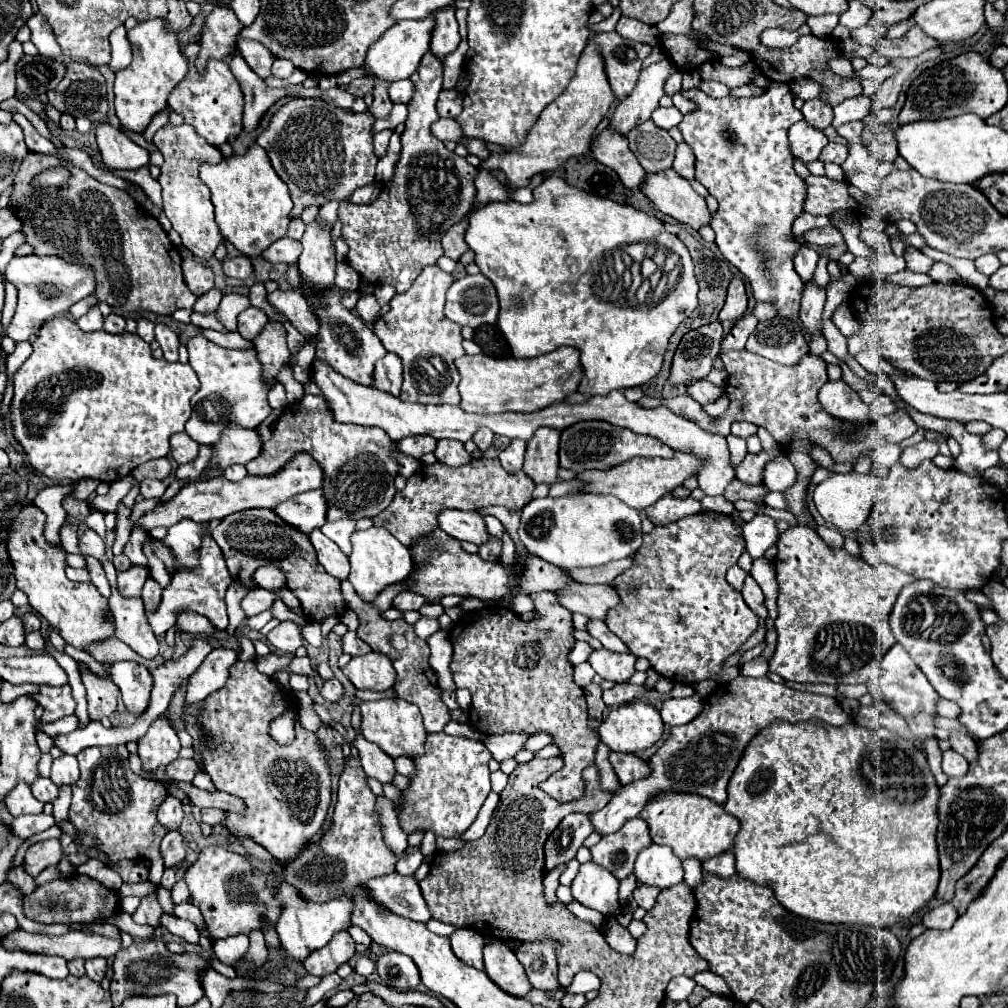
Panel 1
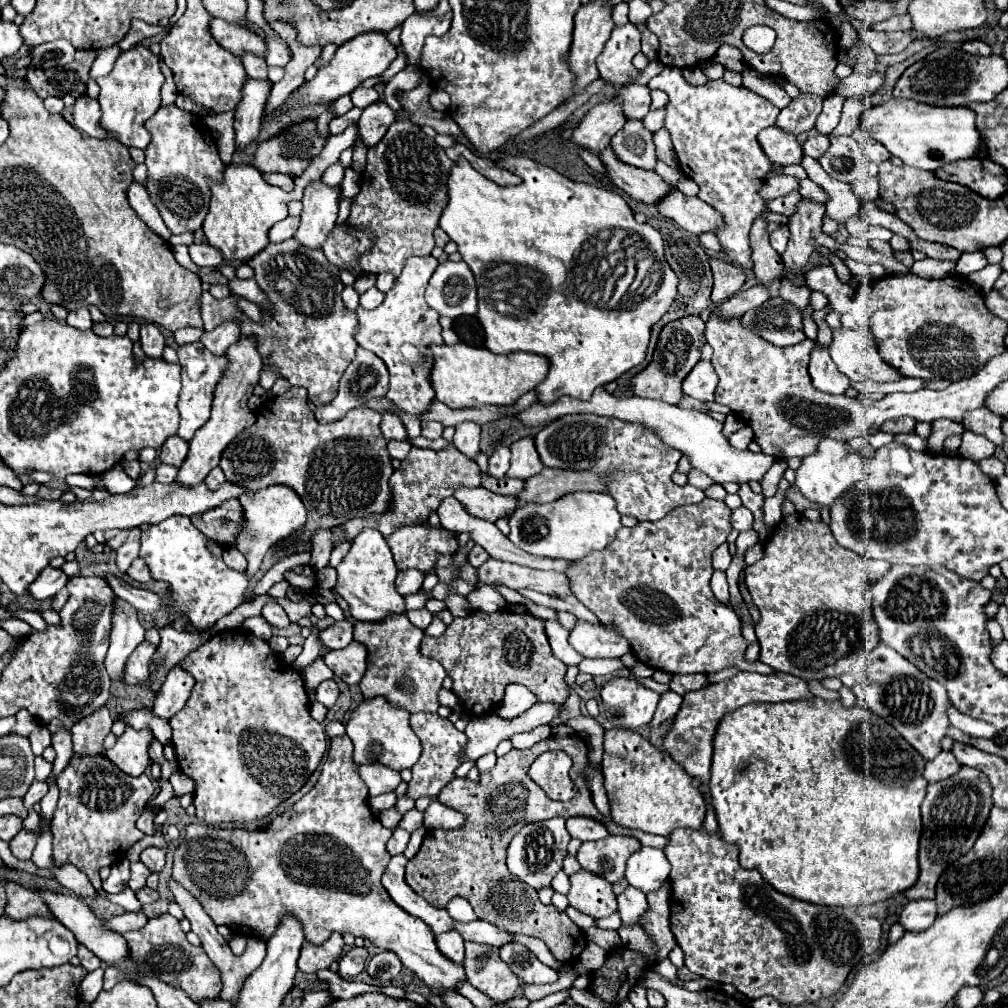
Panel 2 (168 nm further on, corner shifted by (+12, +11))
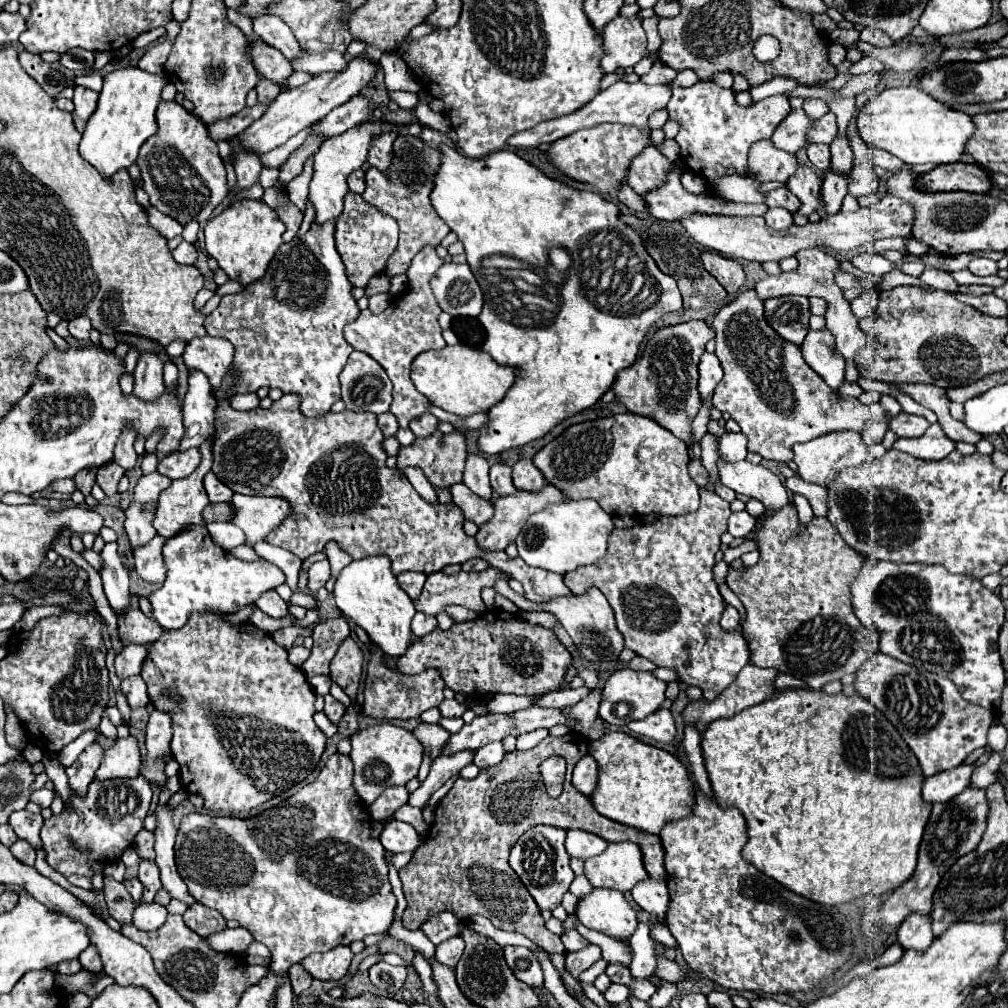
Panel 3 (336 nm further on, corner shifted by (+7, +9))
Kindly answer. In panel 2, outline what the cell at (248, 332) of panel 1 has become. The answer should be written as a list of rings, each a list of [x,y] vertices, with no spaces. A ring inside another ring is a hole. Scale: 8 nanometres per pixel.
[[[226,320],[224,324],[214,328],[212,332],[206,332],[200,338],[200,342],[214,354],[224,354],[228,346],[238,340],[240,340],[240,324],[236,324],[236,320]]]

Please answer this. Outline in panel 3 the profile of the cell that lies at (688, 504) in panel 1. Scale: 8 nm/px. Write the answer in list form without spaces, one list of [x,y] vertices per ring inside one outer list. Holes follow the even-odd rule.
[[[631,412],[567,428],[561,436],[557,436],[553,442],[537,452],[533,464],[541,470],[547,484],[557,486],[557,490],[567,494],[569,500],[597,500],[599,506],[611,516],[645,516],[651,512],[659,516],[677,516],[695,512],[699,508],[699,486],[691,480],[687,470],[687,444],[651,418]]]

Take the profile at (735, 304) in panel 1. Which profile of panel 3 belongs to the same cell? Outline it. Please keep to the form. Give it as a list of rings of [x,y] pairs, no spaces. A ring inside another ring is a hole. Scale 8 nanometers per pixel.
[[[703,252],[703,254],[701,254],[701,260],[703,260],[705,270],[707,270],[713,278],[717,278],[717,282],[719,282],[729,294],[739,292],[739,288],[745,284],[745,274],[743,274],[743,268],[741,268],[739,262],[729,260],[729,258],[723,258],[723,256],[719,256],[717,252]]]

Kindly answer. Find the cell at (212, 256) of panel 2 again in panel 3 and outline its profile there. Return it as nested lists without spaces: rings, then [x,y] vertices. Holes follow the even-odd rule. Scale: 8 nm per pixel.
[[[185,240],[175,250],[171,250],[171,254],[173,254],[173,260],[177,260],[179,264],[195,264],[195,260],[197,260],[195,246]]]

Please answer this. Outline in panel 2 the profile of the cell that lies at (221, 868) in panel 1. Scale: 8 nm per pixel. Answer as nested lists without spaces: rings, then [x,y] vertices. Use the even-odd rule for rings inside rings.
[[[344,734],[330,738],[328,758],[322,766],[316,786],[292,810],[278,816],[266,830],[236,830],[234,834],[228,830],[214,830],[198,822],[190,824],[174,852],[172,878],[192,896],[196,896],[196,900],[200,900],[214,924],[224,924],[234,934],[268,940],[280,922],[280,914],[292,912],[302,920],[306,938],[314,944],[322,944],[332,932],[350,932],[370,940],[382,950],[394,952],[402,960],[404,968],[412,970],[432,992],[458,992],[458,984],[466,982],[464,966],[452,964],[452,960],[442,956],[442,952],[436,948],[432,930],[428,930],[428,924],[408,916],[408,912],[392,904],[392,898],[380,882],[380,876],[390,860],[386,850],[390,836],[392,830],[384,828],[368,806],[368,788],[356,772],[352,760],[352,740],[348,740],[348,734]]]

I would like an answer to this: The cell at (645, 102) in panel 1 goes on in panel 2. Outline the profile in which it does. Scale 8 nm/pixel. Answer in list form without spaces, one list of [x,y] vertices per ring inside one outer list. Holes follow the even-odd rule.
[[[608,96],[584,116],[582,124],[576,126],[572,140],[598,154],[610,144],[610,138],[624,126],[624,122],[626,116],[620,112],[620,98]]]

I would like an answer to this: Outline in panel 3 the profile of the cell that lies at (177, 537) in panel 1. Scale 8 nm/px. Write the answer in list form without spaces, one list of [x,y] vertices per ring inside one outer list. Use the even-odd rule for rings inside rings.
[[[191,526],[181,534],[169,538],[163,554],[167,566],[167,580],[161,588],[149,594],[149,602],[153,620],[167,630],[181,628],[191,612],[221,610],[225,614],[233,614],[239,608],[253,604],[263,592],[285,583],[283,570],[269,560],[259,558],[253,562],[245,562],[221,550],[211,540],[205,526]]]

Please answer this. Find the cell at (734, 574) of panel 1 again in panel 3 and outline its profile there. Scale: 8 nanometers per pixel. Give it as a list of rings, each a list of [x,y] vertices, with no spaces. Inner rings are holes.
[[[727,606],[721,618],[721,628],[723,630],[735,630],[739,626],[739,612],[733,606]]]

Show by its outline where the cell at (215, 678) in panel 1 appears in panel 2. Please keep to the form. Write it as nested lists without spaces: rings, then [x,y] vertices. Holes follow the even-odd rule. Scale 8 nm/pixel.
[[[178,664],[168,672],[156,702],[154,702],[154,714],[162,716],[162,718],[170,718],[174,716],[180,708],[184,708],[190,690],[192,690],[194,680],[190,678],[188,672],[184,672],[184,668],[180,668]]]

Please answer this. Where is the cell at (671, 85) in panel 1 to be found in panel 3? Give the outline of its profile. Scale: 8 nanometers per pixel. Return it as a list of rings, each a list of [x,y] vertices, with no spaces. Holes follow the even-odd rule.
[[[637,16],[613,18],[613,22],[605,26],[603,40],[605,40],[605,56],[601,60],[601,68],[605,72],[635,66],[645,56],[647,38],[641,20]]]

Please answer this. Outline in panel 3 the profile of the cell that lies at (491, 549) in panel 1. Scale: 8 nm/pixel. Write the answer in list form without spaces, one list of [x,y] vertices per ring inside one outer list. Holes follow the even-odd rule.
[[[471,558],[469,562],[461,564],[461,570],[465,572],[481,572],[481,570],[487,570],[489,568],[489,562],[483,560],[483,558]]]

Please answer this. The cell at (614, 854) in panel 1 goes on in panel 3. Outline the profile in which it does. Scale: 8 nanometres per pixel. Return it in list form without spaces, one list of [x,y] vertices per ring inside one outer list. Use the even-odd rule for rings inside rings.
[[[617,842],[585,862],[585,876],[595,888],[629,892],[637,882],[647,878],[647,872],[641,850],[633,842]]]

